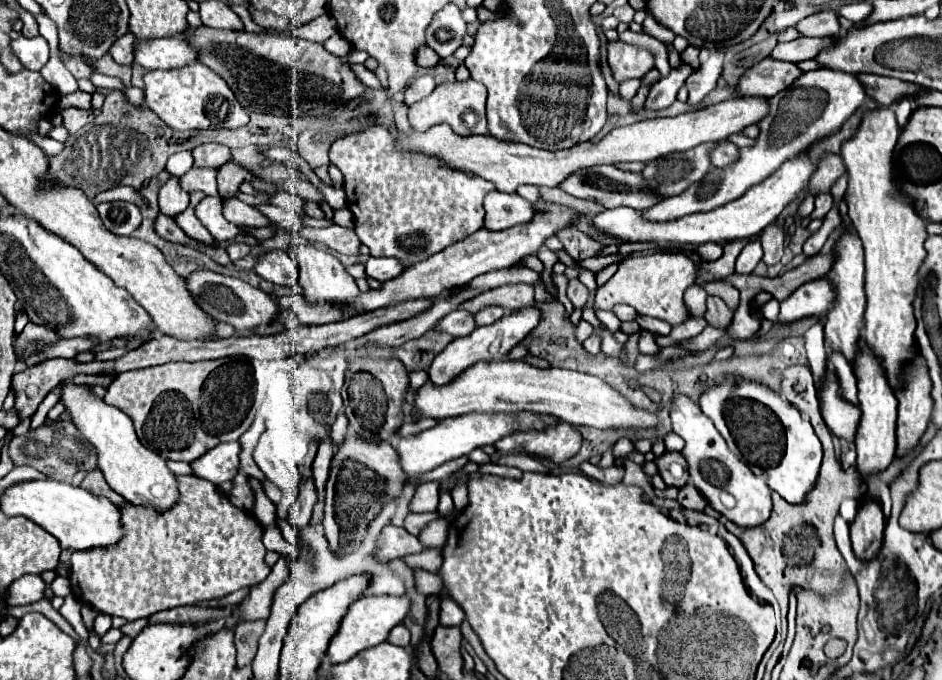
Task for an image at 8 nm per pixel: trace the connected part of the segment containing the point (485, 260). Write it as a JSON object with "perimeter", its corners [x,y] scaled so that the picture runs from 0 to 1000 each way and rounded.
{"perimeter":[[[582,299],[577,310],[569,310],[565,325],[558,331],[546,331],[535,340],[518,340],[510,337],[507,343],[501,343],[499,349],[486,354],[484,360],[476,360],[469,366],[469,372],[463,372],[461,378],[454,378],[452,384],[439,390],[439,396],[431,396],[425,407],[414,410],[403,419],[403,425],[391,425],[386,431],[380,431],[380,446],[386,457],[397,457],[410,449],[418,449],[423,443],[435,443],[435,440],[461,440],[478,425],[486,425],[495,416],[499,416],[503,407],[527,399],[533,393],[548,390],[556,375],[569,372],[580,351],[588,349],[594,337],[611,334],[611,322],[620,319],[620,313],[594,301],[594,299]]]}

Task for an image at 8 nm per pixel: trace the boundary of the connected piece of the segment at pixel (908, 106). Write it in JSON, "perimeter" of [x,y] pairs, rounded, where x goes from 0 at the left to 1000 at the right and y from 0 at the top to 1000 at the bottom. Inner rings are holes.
{"perimeter":[[[960,143],[958,149],[951,149],[949,151],[949,163],[951,163],[951,172],[953,172],[953,184],[960,187],[960,181],[964,178],[966,166],[968,166],[968,149],[970,143]]]}

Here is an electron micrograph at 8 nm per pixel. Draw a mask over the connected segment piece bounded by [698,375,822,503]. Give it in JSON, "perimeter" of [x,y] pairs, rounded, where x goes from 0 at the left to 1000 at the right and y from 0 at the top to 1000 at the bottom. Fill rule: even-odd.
{"perimeter":[[[771,551],[766,563],[747,572],[741,596],[756,616],[775,663],[783,669],[803,699],[813,699],[815,716],[839,740],[851,740],[864,716],[873,678],[873,654],[860,619],[839,590],[807,560]]]}

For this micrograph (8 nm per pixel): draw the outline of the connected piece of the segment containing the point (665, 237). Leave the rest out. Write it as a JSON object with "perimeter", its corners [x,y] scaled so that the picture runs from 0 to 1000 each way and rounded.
{"perimeter":[[[913,157],[900,178],[898,184],[885,199],[879,201],[877,207],[870,207],[866,216],[860,219],[860,225],[856,231],[845,231],[843,237],[832,240],[822,257],[817,257],[815,263],[811,263],[807,272],[800,272],[798,278],[794,278],[794,284],[790,284],[788,290],[756,307],[754,313],[737,313],[730,319],[722,319],[715,325],[686,325],[686,319],[682,319],[682,310],[677,307],[665,307],[665,304],[656,304],[656,307],[643,307],[639,313],[635,313],[626,331],[645,349],[656,351],[658,357],[730,357],[730,360],[745,360],[752,354],[758,357],[771,357],[777,351],[790,351],[790,349],[798,349],[803,343],[807,343],[811,334],[815,334],[826,316],[828,310],[843,296],[843,290],[856,275],[856,266],[862,257],[864,249],[864,237],[868,228],[875,225],[890,225],[894,207],[898,207],[898,201],[902,201],[907,196],[907,187],[911,184],[911,172],[913,166],[917,166],[919,160]]]}

